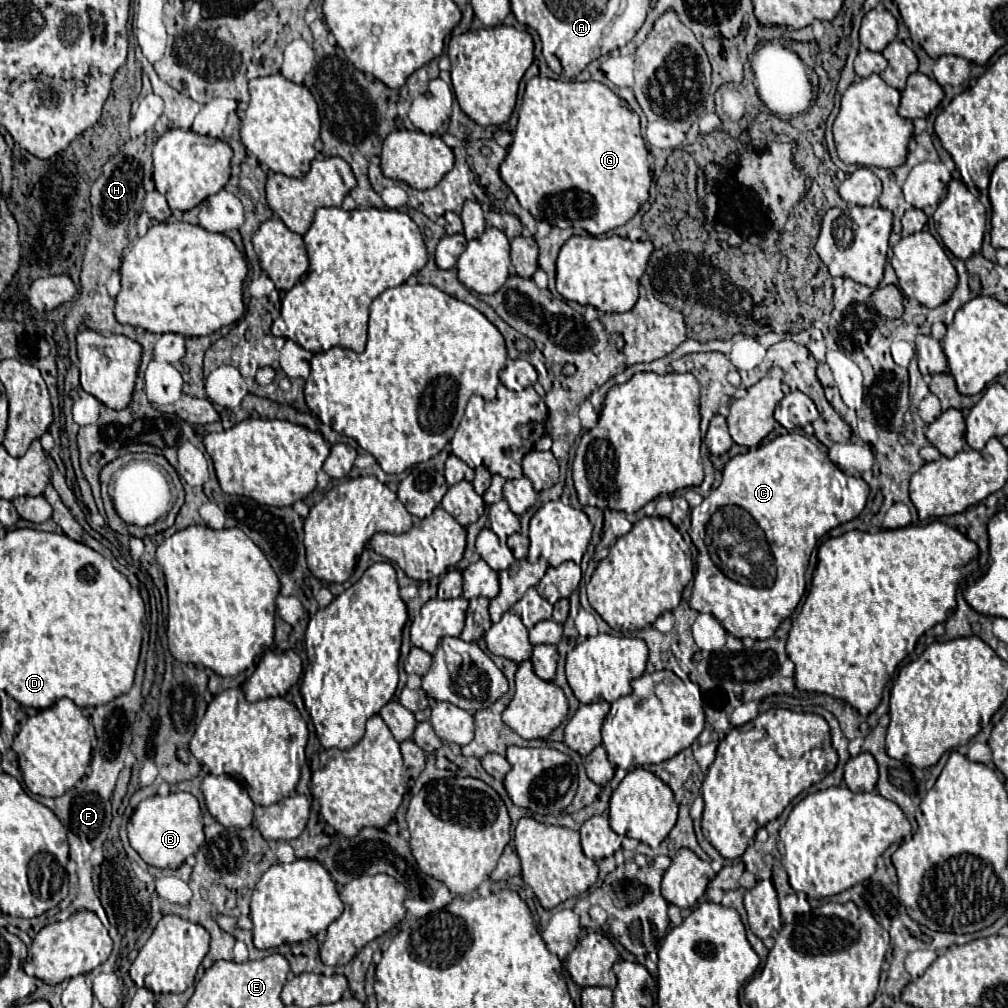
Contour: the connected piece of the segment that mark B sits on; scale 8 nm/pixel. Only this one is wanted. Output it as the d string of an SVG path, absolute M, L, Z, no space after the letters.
M173 792L167 796L151 796L141 800L127 824L127 834L131 848L149 866L177 870L187 856L195 854L205 842L197 798L189 792Z

